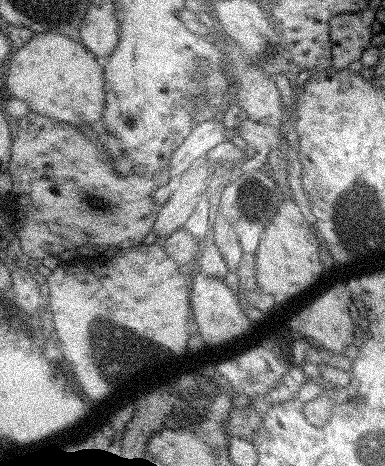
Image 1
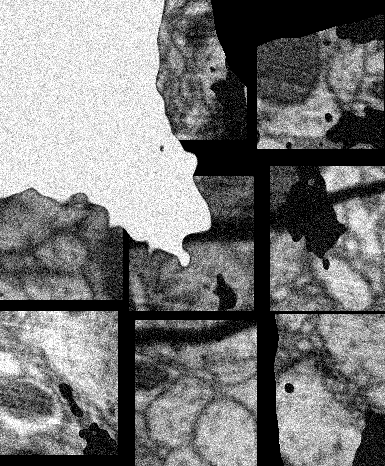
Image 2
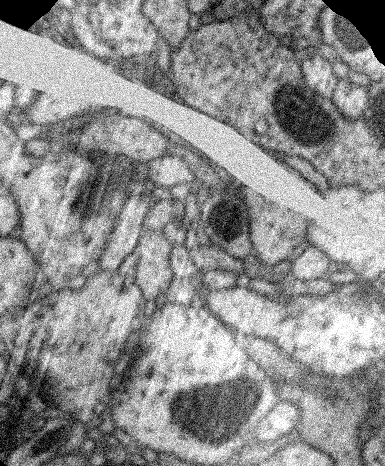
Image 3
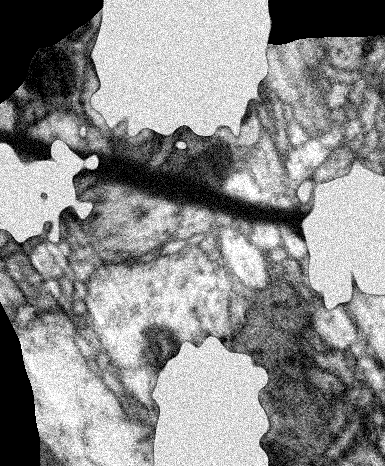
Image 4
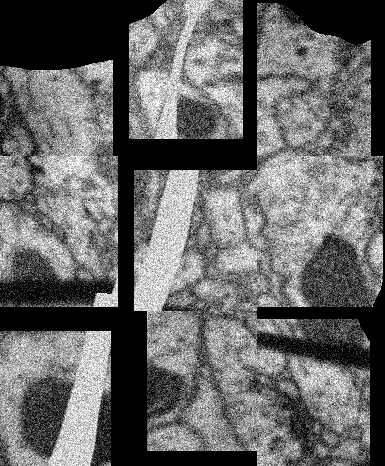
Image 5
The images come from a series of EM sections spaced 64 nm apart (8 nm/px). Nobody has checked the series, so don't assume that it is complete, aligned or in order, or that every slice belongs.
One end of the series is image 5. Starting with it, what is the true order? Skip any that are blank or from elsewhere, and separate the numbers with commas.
5, 1, 3, 4, 2

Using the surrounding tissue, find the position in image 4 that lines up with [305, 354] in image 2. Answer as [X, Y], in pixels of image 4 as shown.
[60, 303]

